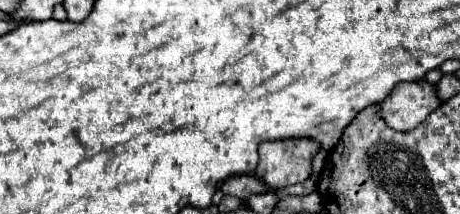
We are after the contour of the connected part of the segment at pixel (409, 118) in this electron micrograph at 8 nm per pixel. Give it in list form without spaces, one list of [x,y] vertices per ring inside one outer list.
[[[426,79],[414,83],[400,83],[388,99],[382,101],[382,117],[388,127],[396,131],[410,131],[420,125],[442,101],[436,87]]]

